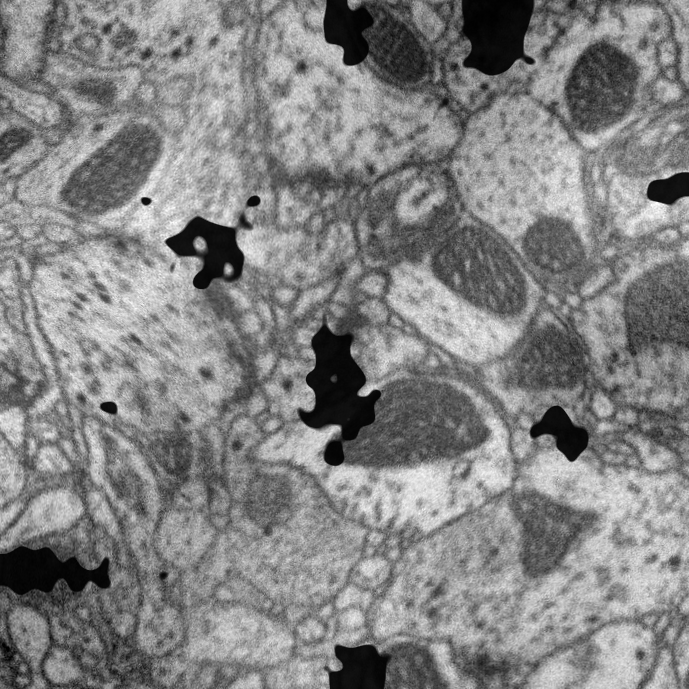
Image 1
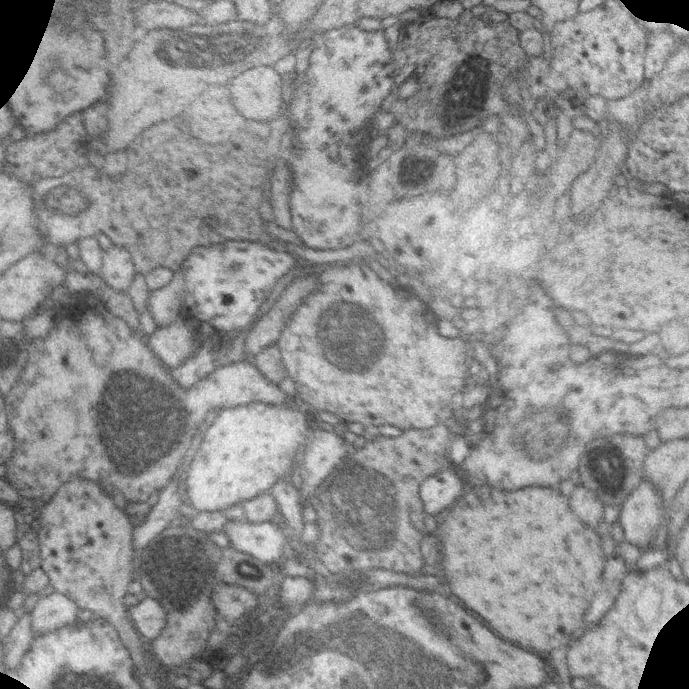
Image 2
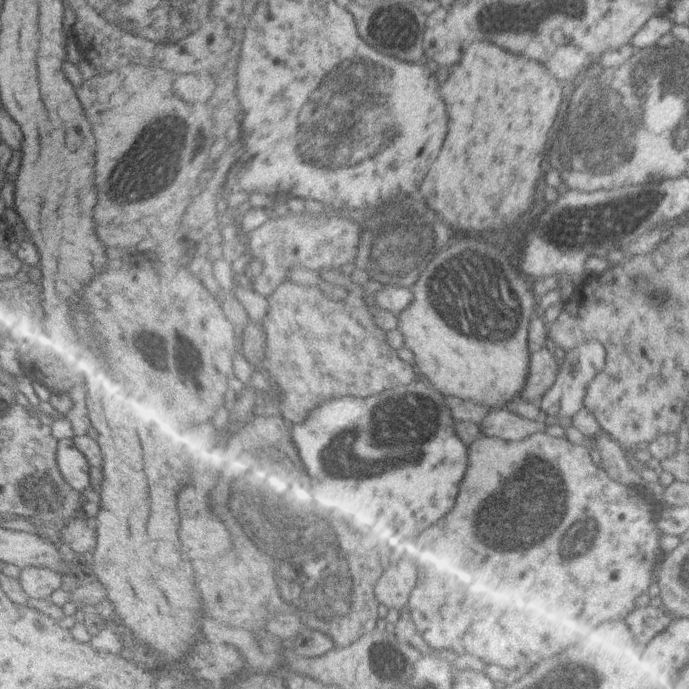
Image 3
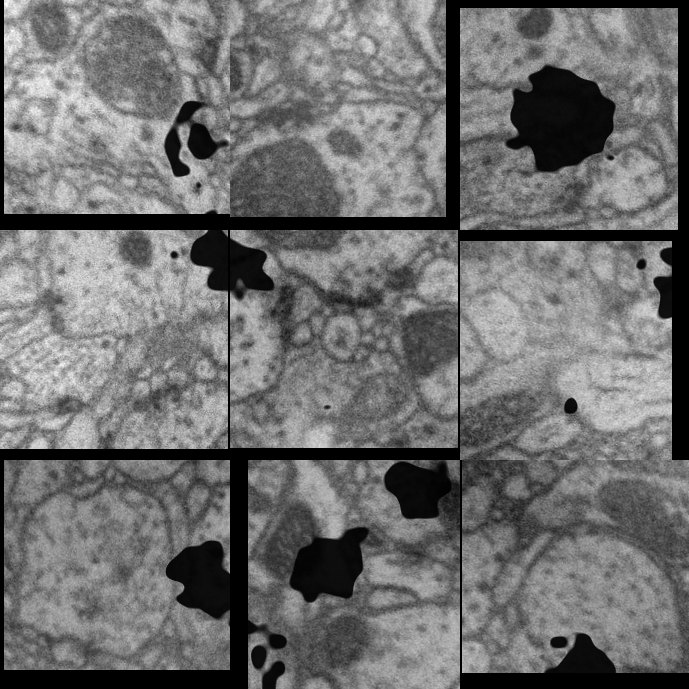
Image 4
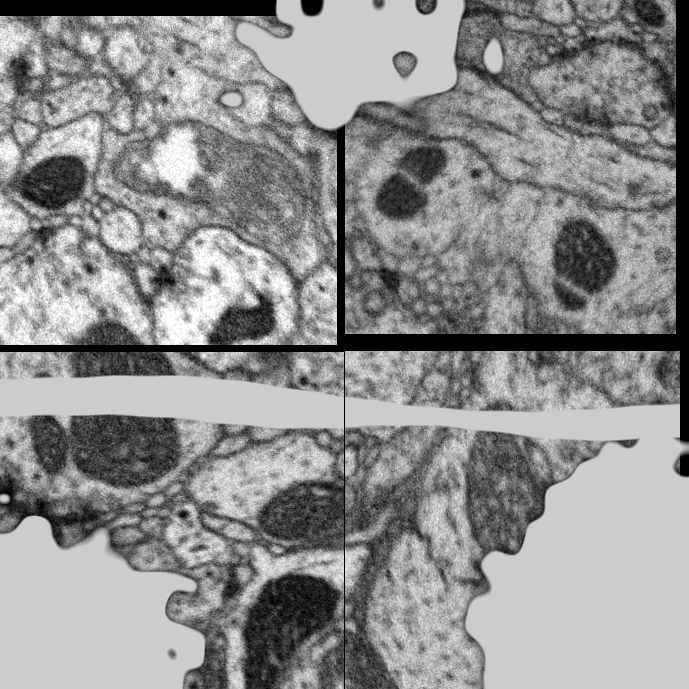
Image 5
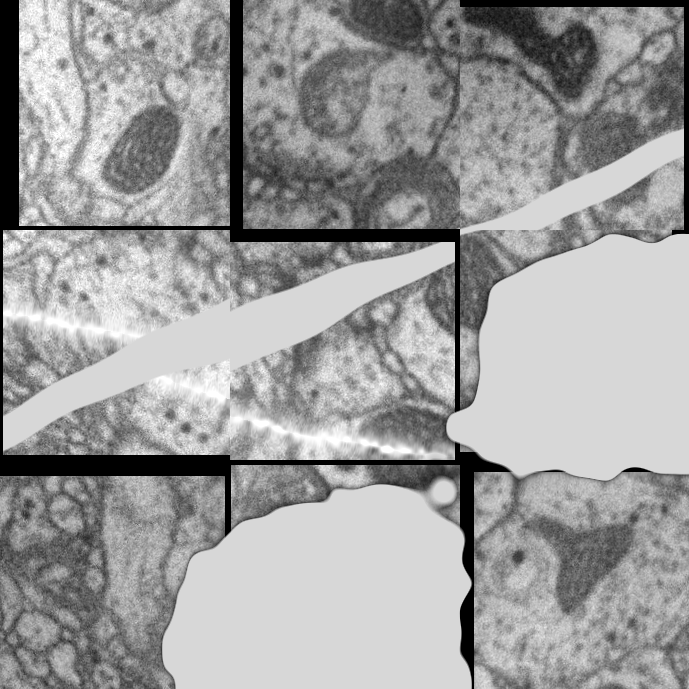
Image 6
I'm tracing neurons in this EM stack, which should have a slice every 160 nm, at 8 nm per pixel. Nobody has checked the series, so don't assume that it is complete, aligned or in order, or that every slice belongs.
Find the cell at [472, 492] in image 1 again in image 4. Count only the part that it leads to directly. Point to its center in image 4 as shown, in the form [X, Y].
[239, 329]

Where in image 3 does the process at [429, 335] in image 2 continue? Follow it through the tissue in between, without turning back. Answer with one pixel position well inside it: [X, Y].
[319, 347]

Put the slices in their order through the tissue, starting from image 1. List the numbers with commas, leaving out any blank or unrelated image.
1, 6, 3, 5, 4, 2

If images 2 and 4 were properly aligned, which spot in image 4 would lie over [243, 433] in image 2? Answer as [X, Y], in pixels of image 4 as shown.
[426, 670]

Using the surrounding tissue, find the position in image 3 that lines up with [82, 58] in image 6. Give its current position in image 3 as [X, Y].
[79, 70]

